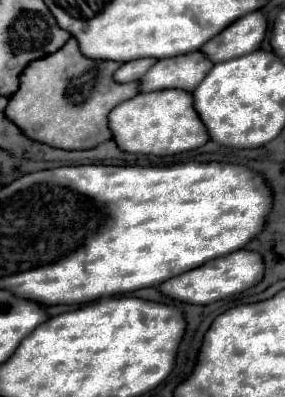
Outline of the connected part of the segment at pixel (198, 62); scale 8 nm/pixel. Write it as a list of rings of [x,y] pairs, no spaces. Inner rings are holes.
[[[190,52],[186,56],[174,56],[156,62],[146,76],[138,80],[140,92],[152,92],[152,90],[184,90],[192,92],[202,78],[210,72],[212,62],[202,56],[202,52]]]

